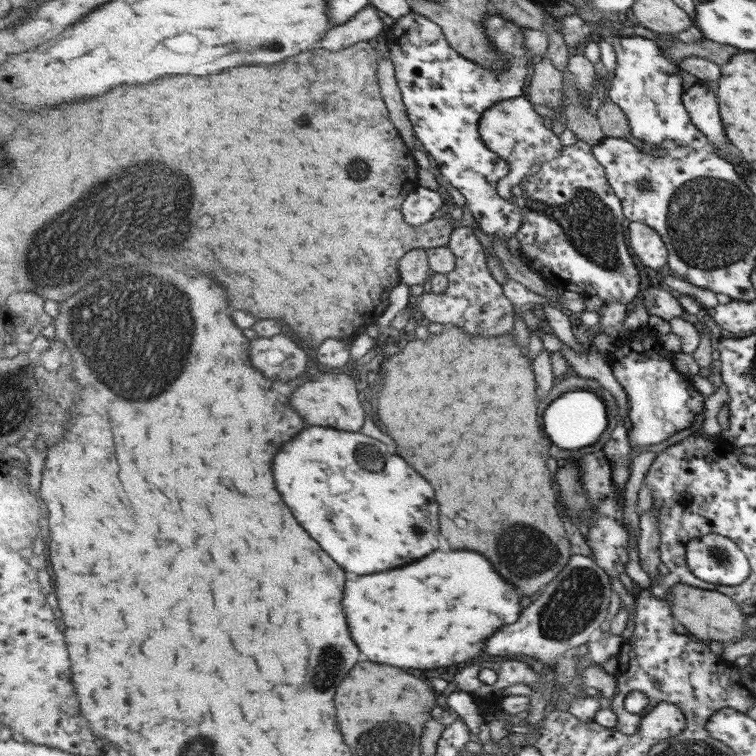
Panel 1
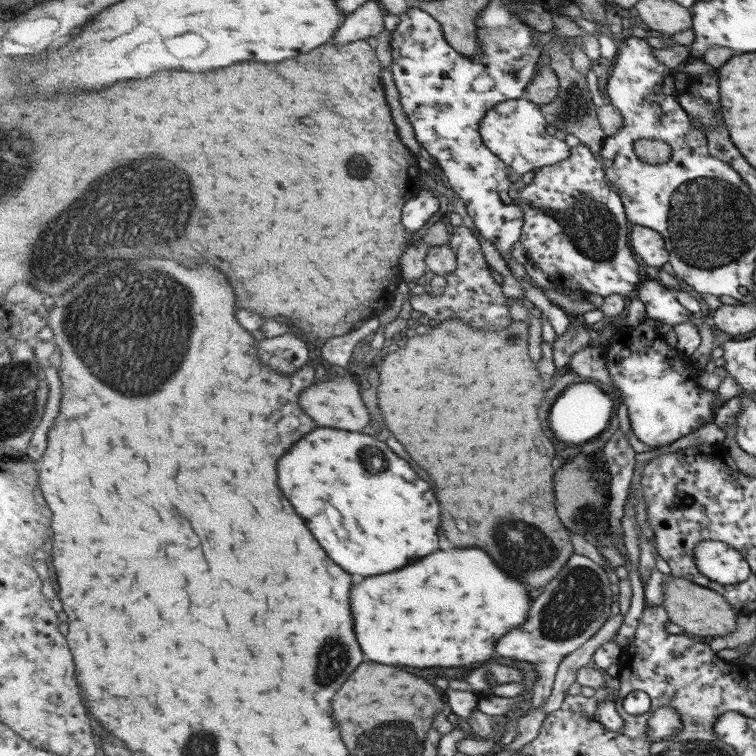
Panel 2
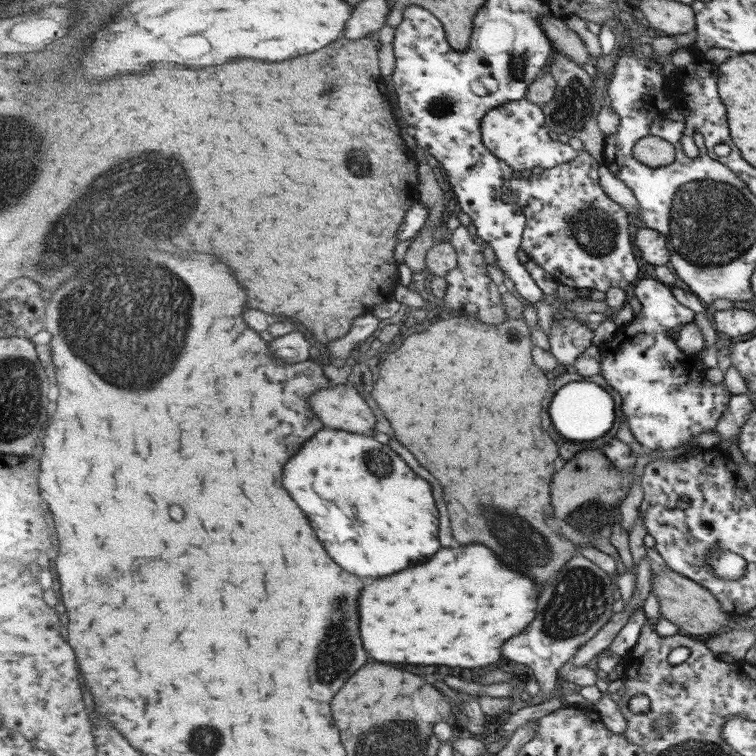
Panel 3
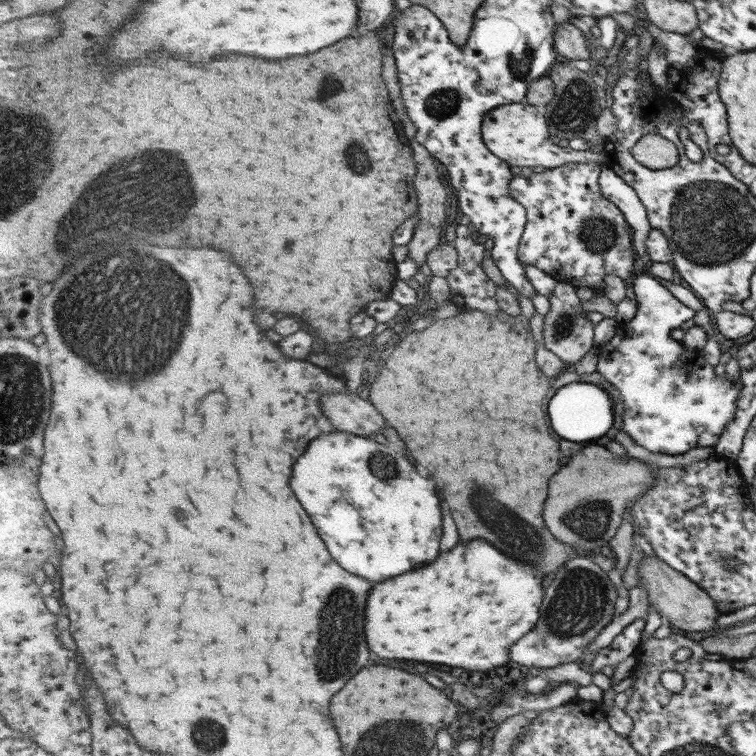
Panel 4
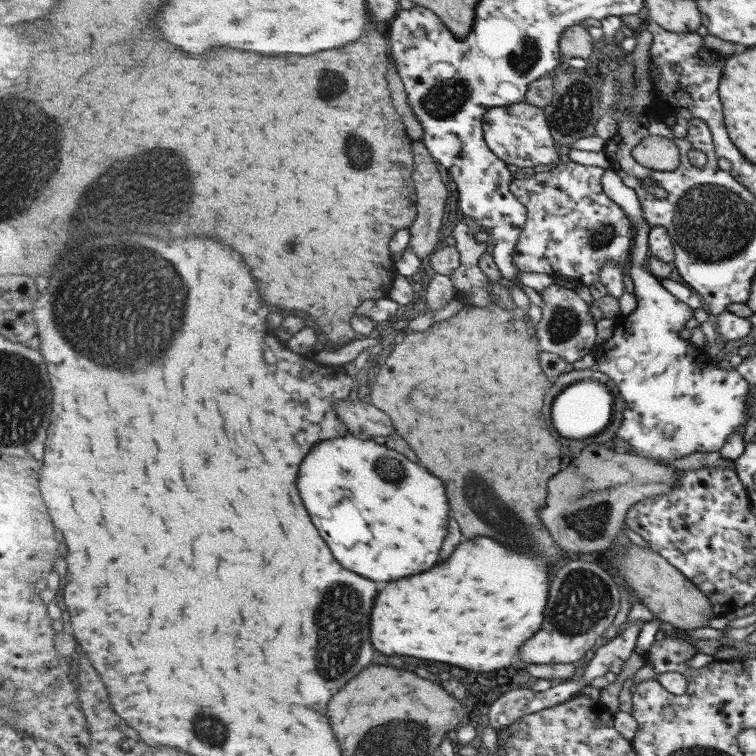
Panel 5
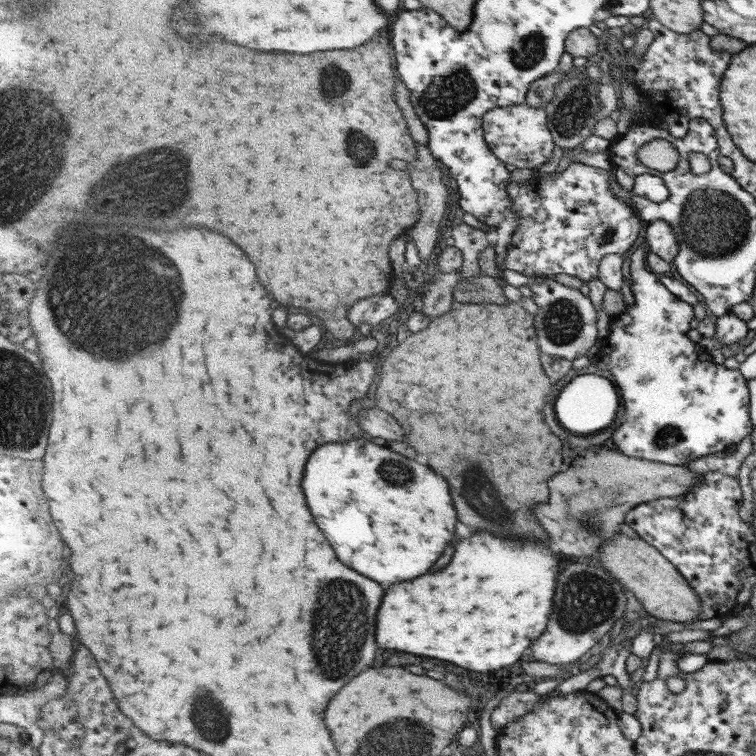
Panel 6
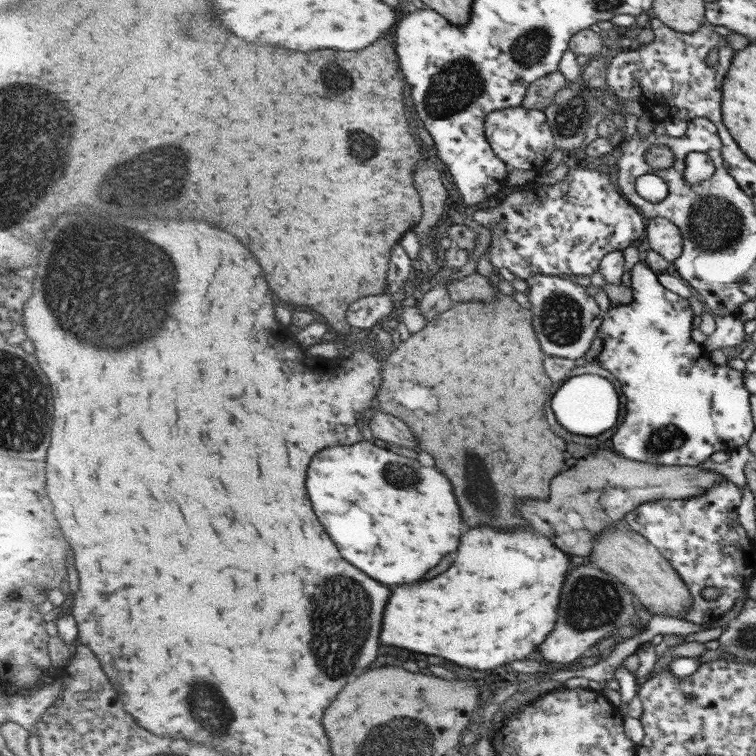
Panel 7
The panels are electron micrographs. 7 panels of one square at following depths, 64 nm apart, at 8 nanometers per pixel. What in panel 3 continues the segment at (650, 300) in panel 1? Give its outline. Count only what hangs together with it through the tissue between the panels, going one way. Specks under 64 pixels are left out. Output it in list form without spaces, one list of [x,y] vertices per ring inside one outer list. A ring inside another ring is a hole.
[[[643,278],[637,281],[635,296],[641,302],[642,310],[629,324],[621,325],[619,338],[615,340],[617,346],[611,350],[608,343],[598,346],[601,350],[602,376],[621,394],[624,417],[636,440],[649,450],[675,450],[687,442],[693,442],[693,438],[701,432],[716,431],[734,395],[727,390],[725,384],[709,382],[703,370],[691,370],[689,358],[683,358],[685,352],[679,350],[675,328],[679,328],[679,324],[693,323],[696,313],[677,300],[671,287],[657,278]]]

